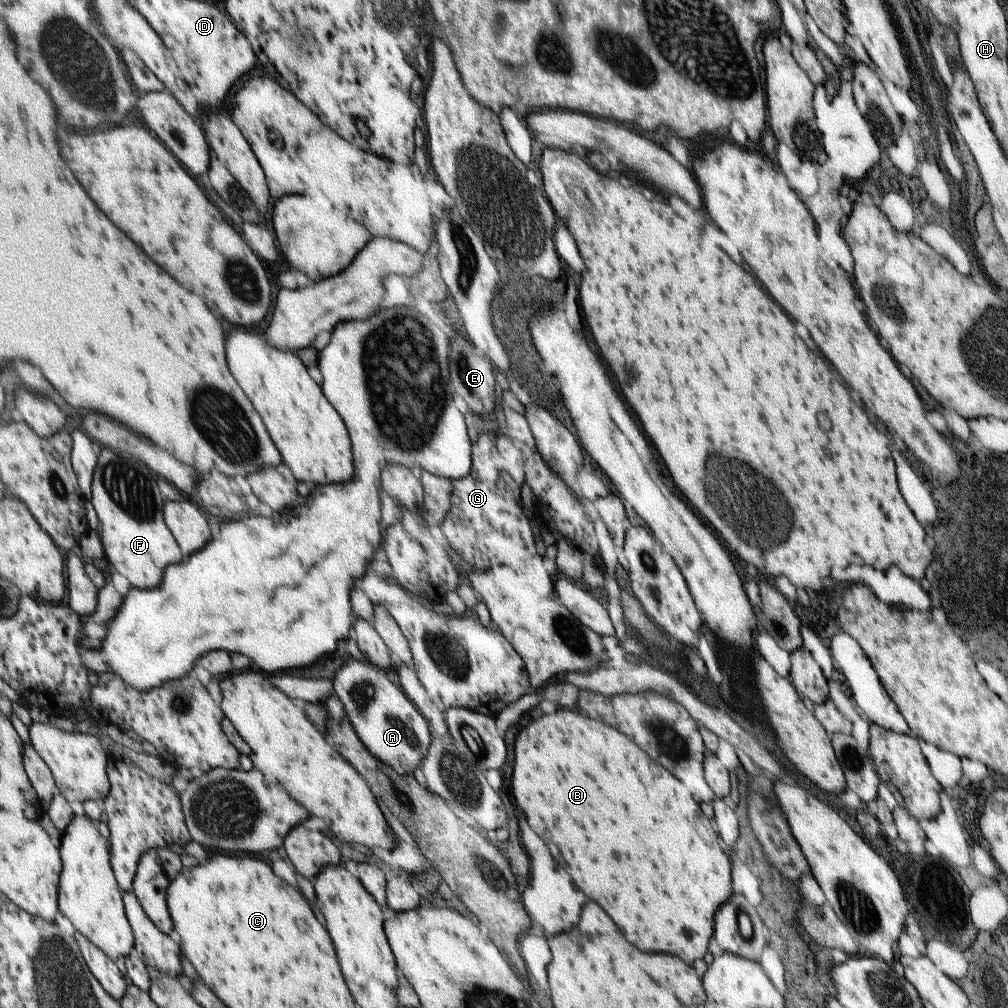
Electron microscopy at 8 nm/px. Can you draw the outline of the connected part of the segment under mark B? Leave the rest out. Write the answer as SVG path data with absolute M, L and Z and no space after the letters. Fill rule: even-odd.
M561 706L554 714L546 714L535 719L522 730L522 733L517 734L515 754L514 772L512 772L514 800L522 810L530 828L548 844L548 848L552 850L552 856L562 868L566 868L574 884L590 900L594 900L596 904L602 904L602 908L606 908L606 912L610 912L610 916L618 920L618 928L622 928L622 932L626 932L626 936L630 936L630 940L634 940L634 944L638 944L642 952L650 950L650 952L676 954L676 956L682 956L682 960L686 960L688 965L693 965L698 958L704 959L704 954L708 952L708 940L712 938L712 930L716 930L714 914L717 914L722 904L729 903L732 896L732 884L730 884L732 868L730 868L730 860L720 848L718 834L712 820L704 816L698 802L694 802L694 798L678 784L678 780L668 770L660 768L660 764L654 762L644 750L640 750L628 736L606 726L603 721L592 720L588 716Z

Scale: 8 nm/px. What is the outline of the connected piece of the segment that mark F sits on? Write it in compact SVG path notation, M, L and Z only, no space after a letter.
M105 446L96 466L92 502L99 515L105 557L140 589L158 588L165 580L168 566L188 560L167 523L167 499L160 488L160 477L156 472L152 474L152 468L140 458L133 459Z

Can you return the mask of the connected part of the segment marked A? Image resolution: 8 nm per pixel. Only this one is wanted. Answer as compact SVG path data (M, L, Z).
M353 657L348 658L335 673L335 691L354 722L362 744L378 760L384 764L388 762L402 776L414 774L416 766L421 767L433 735L408 693L394 686L385 670L377 669L365 661L359 662Z

